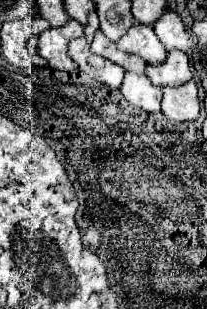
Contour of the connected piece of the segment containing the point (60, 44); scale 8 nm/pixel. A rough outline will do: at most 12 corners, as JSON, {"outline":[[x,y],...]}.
{"outline":[[81,23],[63,27],[37,37],[37,51],[51,69],[75,71],[67,45],[83,37]]}

